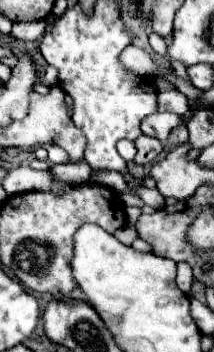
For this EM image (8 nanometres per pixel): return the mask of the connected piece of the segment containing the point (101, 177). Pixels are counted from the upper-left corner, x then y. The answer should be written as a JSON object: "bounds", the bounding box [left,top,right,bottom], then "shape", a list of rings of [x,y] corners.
{"bounds":[90,170,132,194],"shape":[[[108,170],[106,172],[92,172],[90,180],[98,182],[98,184],[106,184],[106,186],[110,186],[112,190],[116,190],[120,194],[126,192],[126,190],[132,190],[132,188],[128,188],[128,184],[124,182],[120,172],[108,172]]]}

